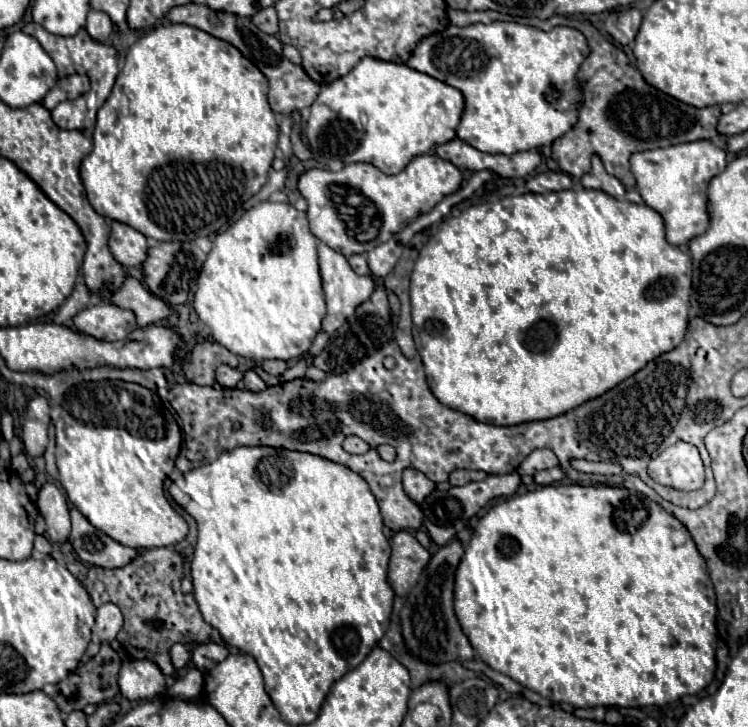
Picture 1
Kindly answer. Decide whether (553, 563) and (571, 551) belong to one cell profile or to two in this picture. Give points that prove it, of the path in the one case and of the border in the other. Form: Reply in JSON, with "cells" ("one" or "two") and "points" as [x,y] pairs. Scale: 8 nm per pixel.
{"cells":"one","points":[[566,542]]}

